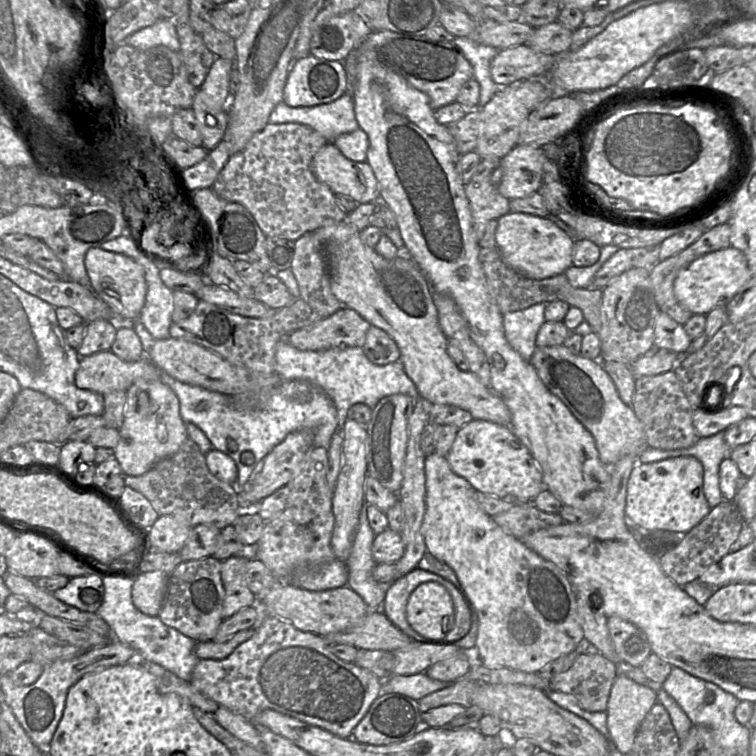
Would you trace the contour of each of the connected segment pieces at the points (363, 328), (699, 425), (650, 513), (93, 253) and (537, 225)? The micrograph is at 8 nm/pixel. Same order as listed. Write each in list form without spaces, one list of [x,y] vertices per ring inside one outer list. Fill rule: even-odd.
[[[342,307],[332,315],[285,335],[288,344],[304,351],[363,346],[371,324],[354,310]]]
[[[731,406],[716,413],[706,412],[708,410],[709,407],[692,410],[693,426],[700,438],[726,431],[730,426],[748,417],[747,411],[741,406]]]
[[[693,456],[635,464],[627,482],[625,515],[642,531],[687,533],[710,512],[704,496],[703,466]]]
[[[100,247],[90,248],[84,257],[84,265],[91,289],[123,322],[138,320],[145,303],[147,283],[144,268],[131,257],[105,251]]]
[[[510,211],[498,219],[495,240],[503,261],[527,278],[541,280],[564,274],[572,266],[575,238],[547,218]]]

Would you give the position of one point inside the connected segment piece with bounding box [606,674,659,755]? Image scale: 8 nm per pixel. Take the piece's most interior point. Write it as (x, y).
(629, 702)

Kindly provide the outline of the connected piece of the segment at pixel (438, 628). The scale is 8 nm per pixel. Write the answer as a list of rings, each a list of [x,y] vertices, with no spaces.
[[[424,582],[409,595],[405,615],[410,627],[427,642],[441,642],[454,623],[453,602],[441,584]]]

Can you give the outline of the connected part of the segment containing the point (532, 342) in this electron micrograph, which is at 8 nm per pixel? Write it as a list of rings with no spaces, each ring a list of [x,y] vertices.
[[[537,303],[526,309],[503,314],[505,336],[511,347],[529,361],[536,349],[537,333],[545,322],[547,303]]]

